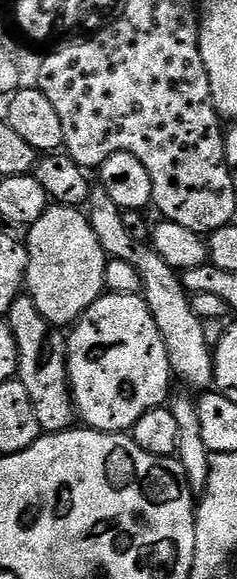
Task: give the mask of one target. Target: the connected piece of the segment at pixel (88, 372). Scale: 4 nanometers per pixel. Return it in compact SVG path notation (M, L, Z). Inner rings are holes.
M101 294L99 300L90 304L90 308L71 327L70 333L66 338L68 384L72 387L72 401L79 421L85 427L105 430L107 434L128 432L136 421L146 416L146 412L169 401L168 385L174 382L172 365L166 344L158 332L158 324L154 324L154 316L140 294Z

